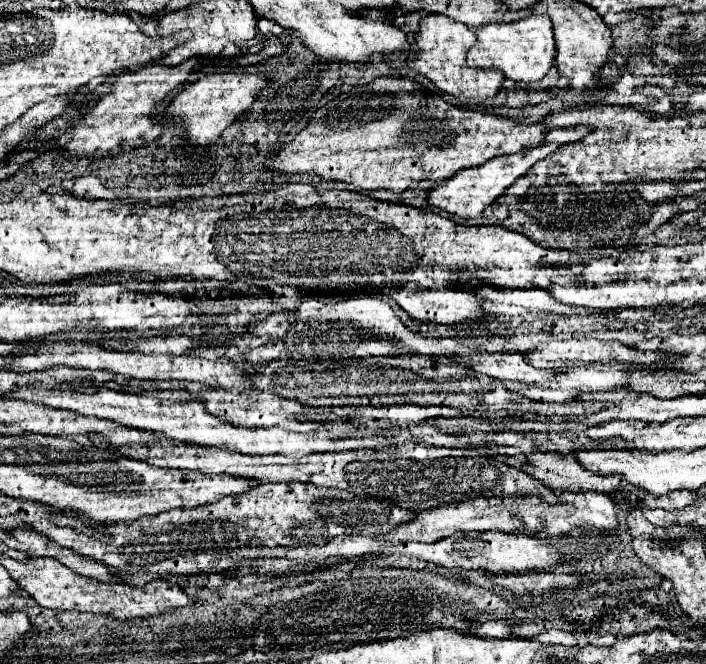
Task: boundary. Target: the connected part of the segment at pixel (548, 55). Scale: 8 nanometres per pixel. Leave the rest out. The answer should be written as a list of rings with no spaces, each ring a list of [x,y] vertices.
[[[530,15],[512,23],[488,23],[476,33],[478,41],[468,51],[468,65],[474,69],[498,69],[512,81],[540,81],[554,65],[556,41],[548,15]]]

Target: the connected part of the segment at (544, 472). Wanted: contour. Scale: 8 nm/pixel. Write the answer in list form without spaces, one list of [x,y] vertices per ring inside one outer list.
[[[534,451],[527,458],[526,462],[520,462],[519,459],[507,455],[494,455],[498,461],[517,469],[523,470],[526,467],[526,473],[534,475],[534,478],[542,481],[544,485],[552,487],[552,489],[560,489],[560,491],[570,491],[570,493],[584,493],[584,491],[596,491],[596,493],[606,493],[606,495],[614,495],[616,493],[616,477],[602,477],[596,475],[588,469],[584,469],[574,455],[558,455],[552,451]]]

